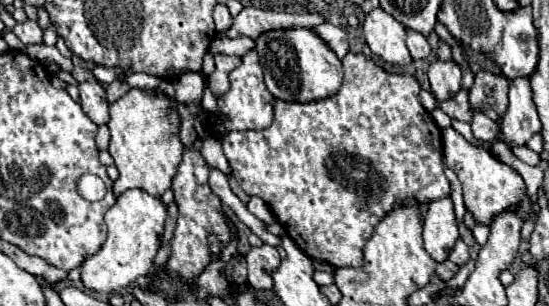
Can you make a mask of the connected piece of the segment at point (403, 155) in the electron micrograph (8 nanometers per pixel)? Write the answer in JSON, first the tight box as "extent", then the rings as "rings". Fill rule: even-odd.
{"extent":[223,53,451,267],"rings":[[[347,53],[343,57],[343,69],[345,69],[345,79],[341,89],[327,97],[327,99],[319,99],[319,101],[309,101],[309,103],[295,103],[295,101],[283,101],[283,99],[275,99],[273,101],[273,123],[267,129],[259,129],[259,131],[229,131],[223,139],[223,153],[231,165],[233,177],[239,181],[239,185],[243,187],[243,191],[247,195],[257,195],[261,197],[271,211],[275,213],[277,221],[283,225],[283,229],[287,231],[287,235],[295,241],[295,245],[305,251],[309,257],[313,257],[315,261],[321,263],[329,263],[335,267],[361,267],[363,265],[363,247],[369,241],[375,225],[393,209],[397,207],[403,199],[413,197],[419,203],[431,203],[433,199],[441,199],[445,195],[451,193],[449,181],[443,173],[443,151],[441,151],[441,129],[437,127],[437,123],[433,121],[433,117],[423,109],[421,101],[419,101],[419,91],[421,85],[413,75],[403,75],[403,73],[389,73],[385,71],[379,63],[375,63],[371,57],[363,55],[363,53]],[[365,201],[365,209],[359,209],[359,203]]]}

